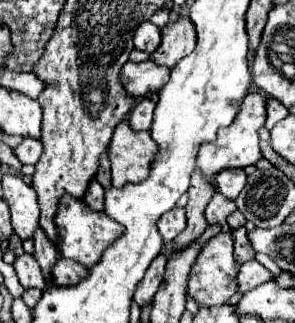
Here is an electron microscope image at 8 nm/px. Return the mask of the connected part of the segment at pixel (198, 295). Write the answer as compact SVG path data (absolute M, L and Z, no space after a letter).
M217 233L201 247L201 251L191 267L187 295L193 297L199 307L225 305L231 299L231 295L237 293L237 275L239 275L239 263L233 257L231 233Z

